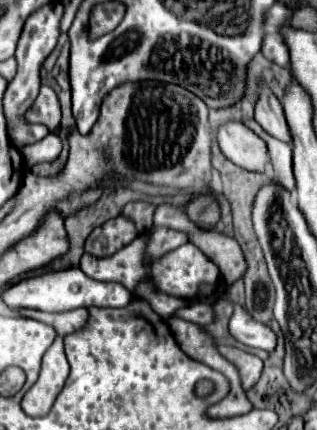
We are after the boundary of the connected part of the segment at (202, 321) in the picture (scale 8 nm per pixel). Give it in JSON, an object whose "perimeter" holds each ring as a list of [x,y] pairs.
{"perimeter":[[[200,302],[200,304],[190,304],[190,306],[180,308],[174,316],[182,318],[182,320],[188,320],[188,322],[194,322],[198,326],[206,326],[206,324],[212,322],[214,312],[212,312],[212,306],[210,304]]]}

